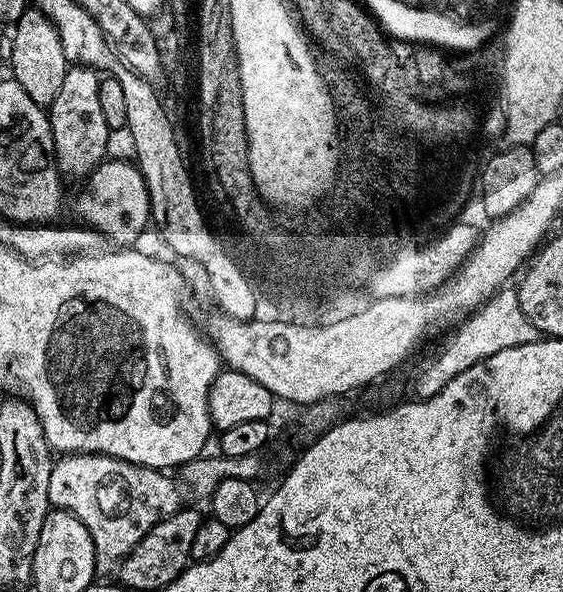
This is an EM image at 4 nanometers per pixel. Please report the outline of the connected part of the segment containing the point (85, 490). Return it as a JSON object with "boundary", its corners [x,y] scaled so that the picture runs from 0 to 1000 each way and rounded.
{"boundary":[[[119,765],[103,770],[94,780],[87,851],[133,868],[158,892],[172,932],[174,970],[206,970],[213,963],[217,944],[261,905],[268,890],[311,870],[316,860],[323,858],[323,821],[313,811],[307,814],[300,806],[306,804],[284,792],[265,792],[258,785],[242,785],[181,765]]]}

